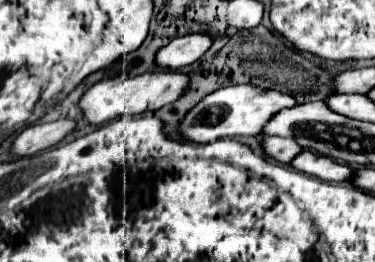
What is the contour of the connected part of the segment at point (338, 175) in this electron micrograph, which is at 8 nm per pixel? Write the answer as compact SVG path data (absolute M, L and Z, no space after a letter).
M304 149L302 155L298 155L298 159L294 159L294 163L290 167L300 171L300 173L306 173L310 177L318 177L326 183L346 181L346 179L350 179L350 173L352 173L352 167L348 167L344 163L338 163L330 157L312 153L308 149Z

